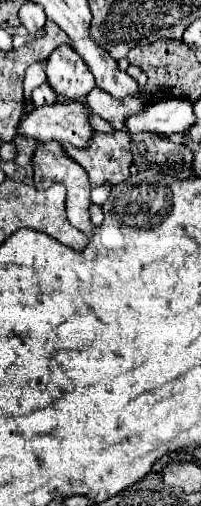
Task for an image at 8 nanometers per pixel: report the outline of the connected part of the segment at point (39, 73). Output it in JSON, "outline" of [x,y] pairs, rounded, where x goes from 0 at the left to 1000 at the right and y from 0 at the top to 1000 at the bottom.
{"outline":[[[174,125],[134,136],[124,144],[124,196],[144,200],[154,196],[154,180],[174,172],[194,172],[204,164],[224,164],[224,125]]]}

